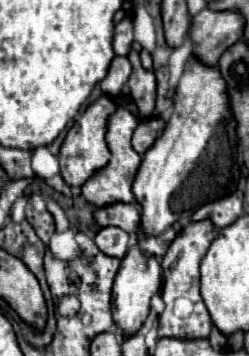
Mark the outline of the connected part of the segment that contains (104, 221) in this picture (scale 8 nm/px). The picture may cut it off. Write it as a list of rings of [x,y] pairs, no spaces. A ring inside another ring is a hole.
[[[115,202],[113,206],[103,206],[101,210],[93,210],[95,222],[99,226],[117,226],[125,232],[133,234],[139,228],[139,206],[127,202]]]

